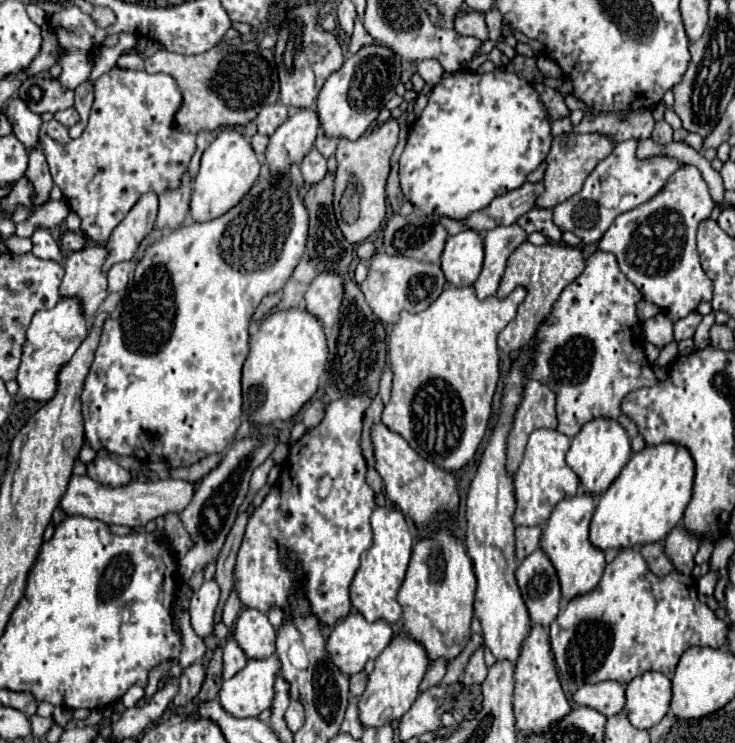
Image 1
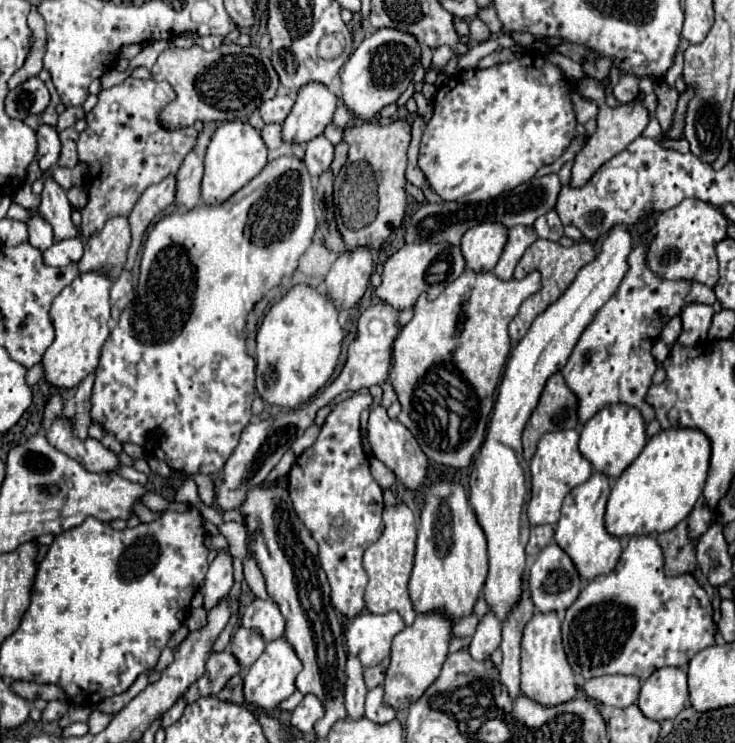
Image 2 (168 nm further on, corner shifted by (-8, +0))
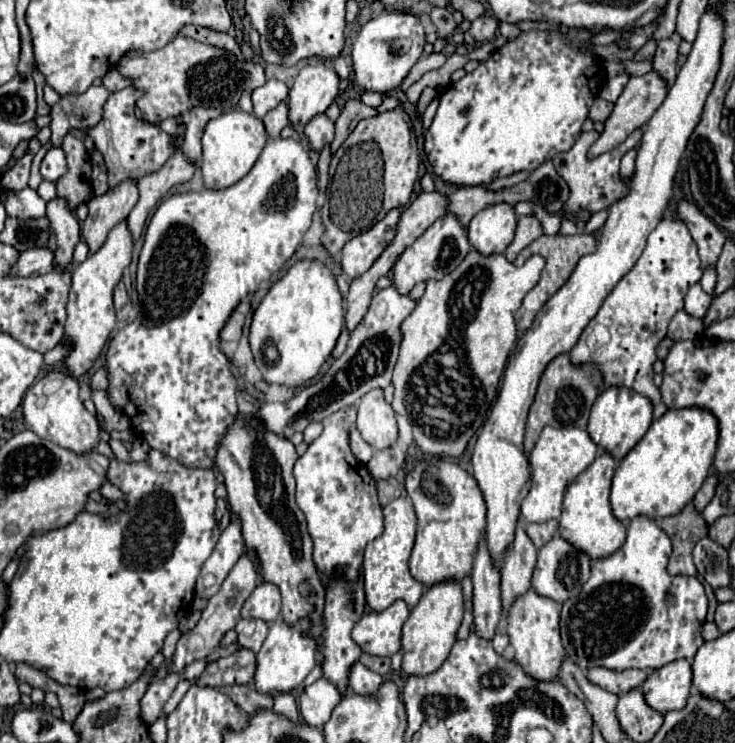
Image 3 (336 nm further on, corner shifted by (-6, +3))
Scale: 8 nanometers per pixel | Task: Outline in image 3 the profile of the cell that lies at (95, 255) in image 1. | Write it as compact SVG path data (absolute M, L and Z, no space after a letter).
M132 178L116 184L106 194L94 196L88 202L90 214L82 224L82 236L88 242L90 252L96 252L104 244L110 228L114 228L118 220L124 220L136 202L138 202L138 188L136 180Z

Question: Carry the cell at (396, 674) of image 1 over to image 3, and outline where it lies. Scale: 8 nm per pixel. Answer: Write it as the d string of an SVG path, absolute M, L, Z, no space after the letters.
M442 580L430 586L422 594L420 602L410 610L410 616L404 622L402 672L408 676L410 672L426 674L434 672L434 668L440 668L442 660L446 660L452 644L456 642L456 632L462 624L462 616L464 616L464 596L462 596L462 584L458 580Z

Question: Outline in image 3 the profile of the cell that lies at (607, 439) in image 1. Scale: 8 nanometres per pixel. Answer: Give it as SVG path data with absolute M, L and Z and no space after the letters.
M610 386L610 388L604 388L594 402L594 408L588 420L588 434L598 446L602 446L606 452L614 452L614 458L620 460L646 434L650 424L652 424L650 398L624 386Z

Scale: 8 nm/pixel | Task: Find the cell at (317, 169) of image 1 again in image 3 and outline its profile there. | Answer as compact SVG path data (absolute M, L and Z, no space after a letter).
M318 114L306 124L304 132L314 150L320 152L324 144L330 144L334 140L334 122L326 114Z

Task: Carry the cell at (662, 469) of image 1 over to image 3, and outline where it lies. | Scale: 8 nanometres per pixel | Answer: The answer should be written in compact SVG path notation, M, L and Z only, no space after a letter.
M698 406L666 410L652 422L644 438L620 460L612 480L612 512L618 520L634 516L672 516L698 492L714 462L718 442L716 416Z

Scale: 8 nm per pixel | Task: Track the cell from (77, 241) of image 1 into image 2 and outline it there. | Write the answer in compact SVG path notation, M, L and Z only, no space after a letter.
M74 237L74 239L64 239L64 241L56 241L48 251L44 251L44 261L52 267L64 267L70 263L78 263L82 257L82 239Z

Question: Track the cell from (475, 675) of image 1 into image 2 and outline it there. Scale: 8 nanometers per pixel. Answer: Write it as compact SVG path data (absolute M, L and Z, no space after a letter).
M488 613L478 623L478 629L476 629L474 637L472 637L472 643L470 643L472 659L486 661L498 649L498 645L500 645L500 631L502 631L500 621L496 619L496 615Z

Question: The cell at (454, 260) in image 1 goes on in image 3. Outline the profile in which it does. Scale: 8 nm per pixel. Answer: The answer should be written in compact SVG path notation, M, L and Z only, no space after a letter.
M498 202L480 210L468 224L468 240L484 256L504 252L514 240L516 212L512 204Z

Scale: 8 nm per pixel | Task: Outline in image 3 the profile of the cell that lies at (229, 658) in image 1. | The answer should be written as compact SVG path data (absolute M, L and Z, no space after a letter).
M240 620L236 624L236 632L238 632L238 644L242 648L258 652L268 634L268 624L264 620Z

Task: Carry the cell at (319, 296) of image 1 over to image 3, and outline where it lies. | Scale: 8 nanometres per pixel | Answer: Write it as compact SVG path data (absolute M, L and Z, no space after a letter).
M394 208L370 230L346 242L342 250L342 268L350 278L362 276L374 264L374 260L384 252L384 248L394 240L400 216L402 210Z

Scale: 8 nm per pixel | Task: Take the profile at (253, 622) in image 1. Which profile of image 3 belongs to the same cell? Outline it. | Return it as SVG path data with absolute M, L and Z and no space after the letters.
M262 582L244 602L242 618L260 618L266 622L276 620L280 614L280 590L270 582Z

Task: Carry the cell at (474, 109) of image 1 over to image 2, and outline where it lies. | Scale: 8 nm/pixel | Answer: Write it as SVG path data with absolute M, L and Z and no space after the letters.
M522 55L520 59L490 69L470 69L452 75L434 97L434 115L426 123L420 143L418 167L430 183L430 189L442 201L474 203L494 199L532 179L540 167L554 163L576 135L576 117L568 91L570 83L542 55L536 55L536 59L534 55Z

